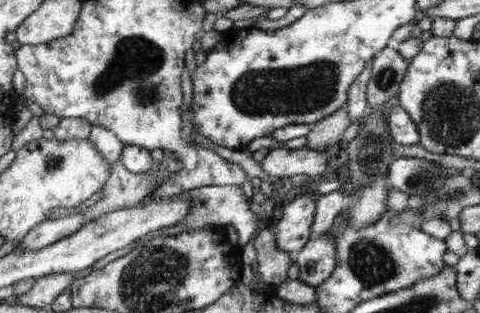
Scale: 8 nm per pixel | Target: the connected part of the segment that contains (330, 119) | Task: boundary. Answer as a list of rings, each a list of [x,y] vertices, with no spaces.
[[[345,104],[341,110],[311,125],[311,130],[305,136],[308,140],[306,146],[313,150],[325,151],[342,140],[351,123]]]

